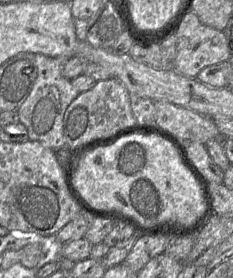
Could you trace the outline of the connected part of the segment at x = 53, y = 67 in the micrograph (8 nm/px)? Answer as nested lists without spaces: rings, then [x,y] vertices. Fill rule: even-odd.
[[[35,54],[37,77],[30,93],[17,109],[19,121],[27,128],[29,140],[38,141],[51,149],[59,149],[65,146],[64,113],[79,94],[70,80],[62,74],[63,66],[69,58],[69,56],[49,57],[43,54]]]

